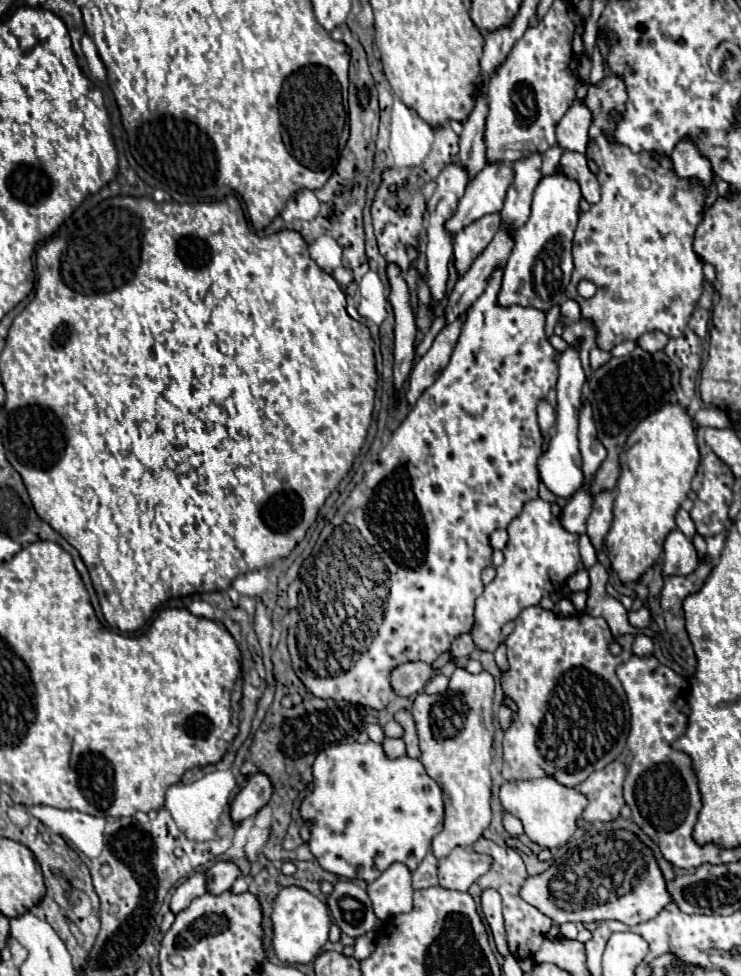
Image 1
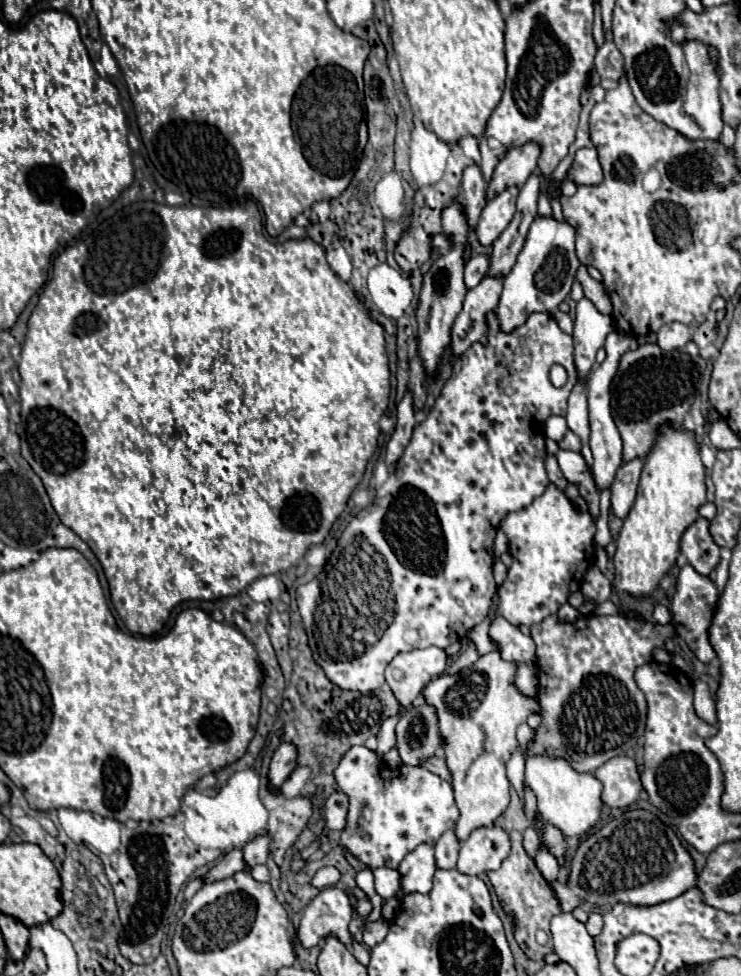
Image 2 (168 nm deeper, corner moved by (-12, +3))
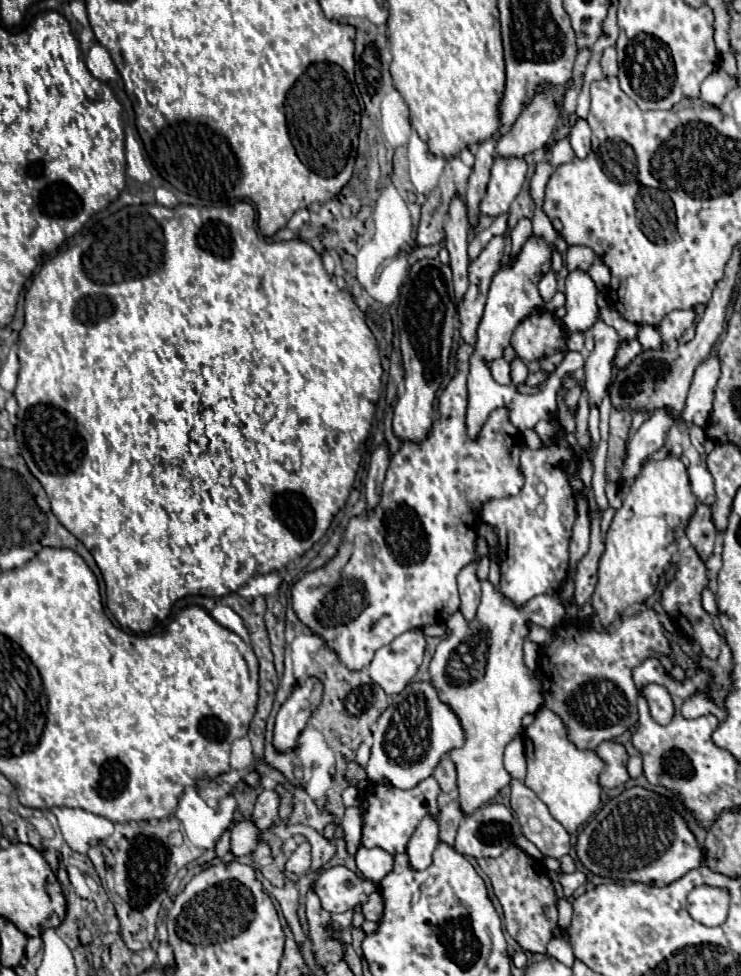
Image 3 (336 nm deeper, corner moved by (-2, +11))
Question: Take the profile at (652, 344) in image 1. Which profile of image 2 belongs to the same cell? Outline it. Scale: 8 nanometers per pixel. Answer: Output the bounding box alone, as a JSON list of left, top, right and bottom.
[657,322,691,350]

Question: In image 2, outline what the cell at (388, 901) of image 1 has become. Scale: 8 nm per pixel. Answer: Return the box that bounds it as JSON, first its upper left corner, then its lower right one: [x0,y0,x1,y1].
[397,844,437,898]

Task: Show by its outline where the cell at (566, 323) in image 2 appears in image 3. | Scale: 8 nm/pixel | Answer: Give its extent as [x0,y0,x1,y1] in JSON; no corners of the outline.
[539,272,557,304]

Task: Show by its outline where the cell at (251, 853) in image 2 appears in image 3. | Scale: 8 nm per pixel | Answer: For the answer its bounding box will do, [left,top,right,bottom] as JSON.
[249,790,279,832]

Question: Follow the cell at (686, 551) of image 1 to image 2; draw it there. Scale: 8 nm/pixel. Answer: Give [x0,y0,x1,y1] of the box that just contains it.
[681,518,721,576]

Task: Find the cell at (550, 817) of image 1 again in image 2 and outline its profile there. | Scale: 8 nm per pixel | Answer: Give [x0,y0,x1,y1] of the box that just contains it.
[525,754,603,836]

